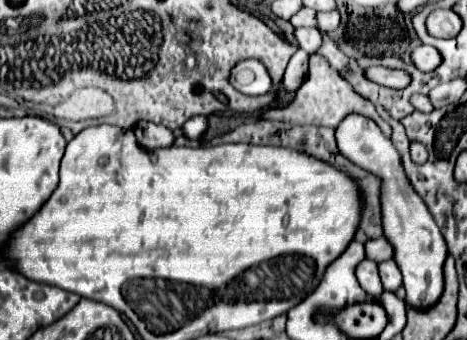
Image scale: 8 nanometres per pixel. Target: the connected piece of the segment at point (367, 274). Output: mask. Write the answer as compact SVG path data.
M365 259L365 261L361 261L361 265L357 265L357 281L373 297L379 297L383 293L383 285L381 285L381 279L379 279L377 263L371 261L371 259Z

